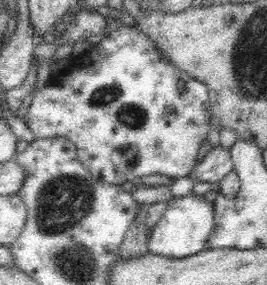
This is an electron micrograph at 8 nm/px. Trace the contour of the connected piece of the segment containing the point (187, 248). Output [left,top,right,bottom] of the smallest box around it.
[147,193,215,258]

